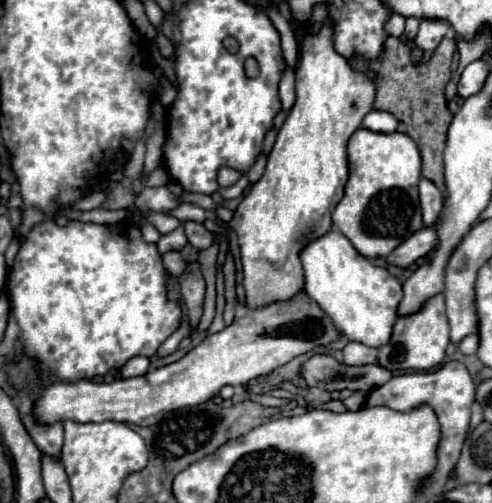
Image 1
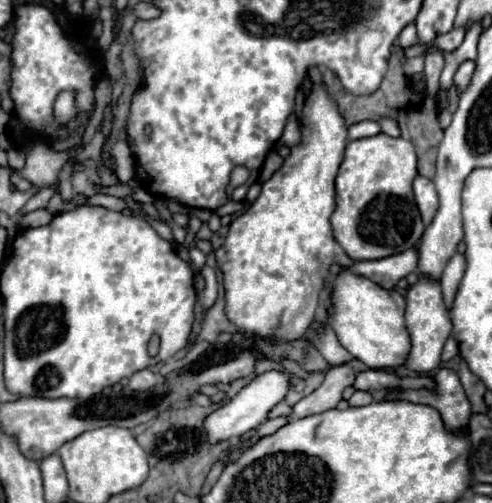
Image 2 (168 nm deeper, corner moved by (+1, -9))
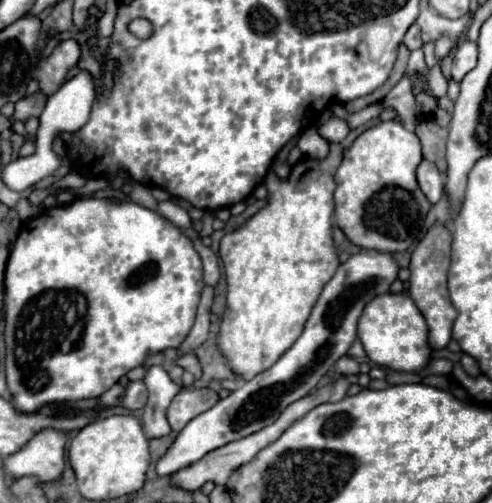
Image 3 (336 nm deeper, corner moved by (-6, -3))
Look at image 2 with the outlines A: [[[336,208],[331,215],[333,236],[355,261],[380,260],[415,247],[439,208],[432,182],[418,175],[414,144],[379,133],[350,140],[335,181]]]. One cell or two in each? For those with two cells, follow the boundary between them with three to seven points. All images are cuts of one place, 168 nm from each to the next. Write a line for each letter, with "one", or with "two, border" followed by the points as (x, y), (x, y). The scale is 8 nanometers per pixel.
A: two, border (417, 174), (412, 182), (413, 196), (421, 221), (425, 226)

